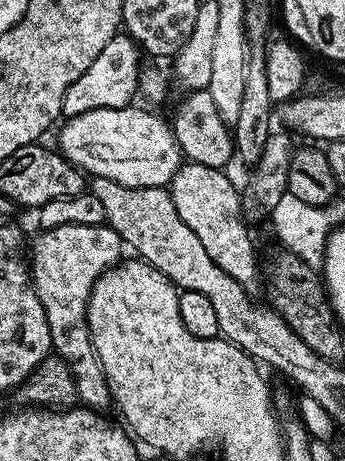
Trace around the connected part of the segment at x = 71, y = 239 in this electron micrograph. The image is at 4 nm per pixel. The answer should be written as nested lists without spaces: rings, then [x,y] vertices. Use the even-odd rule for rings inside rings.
[[[69,224],[61,228],[43,230],[40,238],[29,246],[29,265],[31,280],[35,283],[35,291],[41,300],[41,308],[45,308],[45,320],[49,320],[49,336],[51,349],[73,372],[75,387],[79,393],[78,401],[84,407],[96,412],[106,411],[106,406],[112,405],[111,389],[107,383],[105,372],[101,368],[101,360],[93,348],[93,340],[87,323],[87,305],[89,296],[93,292],[93,284],[124,257],[125,243],[122,236],[109,225],[86,226],[85,224]]]

